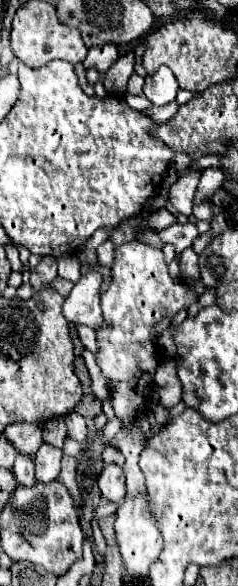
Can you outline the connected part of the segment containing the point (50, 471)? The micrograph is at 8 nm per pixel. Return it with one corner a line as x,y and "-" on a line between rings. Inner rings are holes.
47,442
41,444
39,452
35,454
37,466
35,466
35,478
37,482
51,482
59,476
59,464
63,458
63,450
55,448

